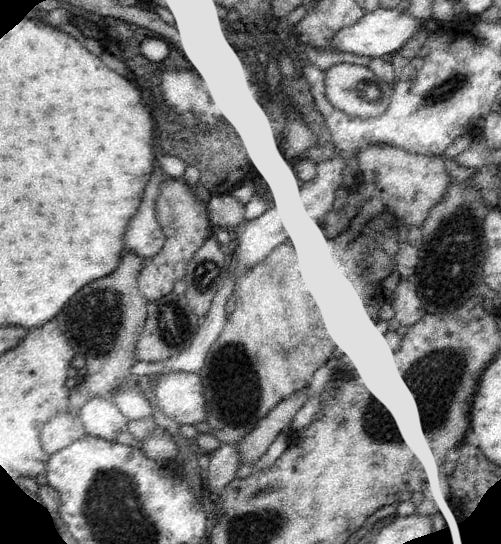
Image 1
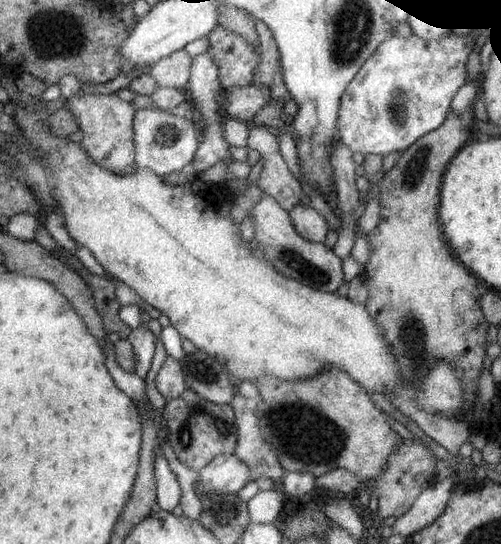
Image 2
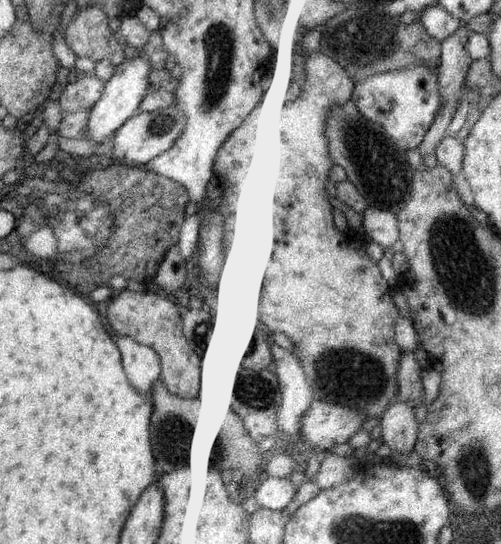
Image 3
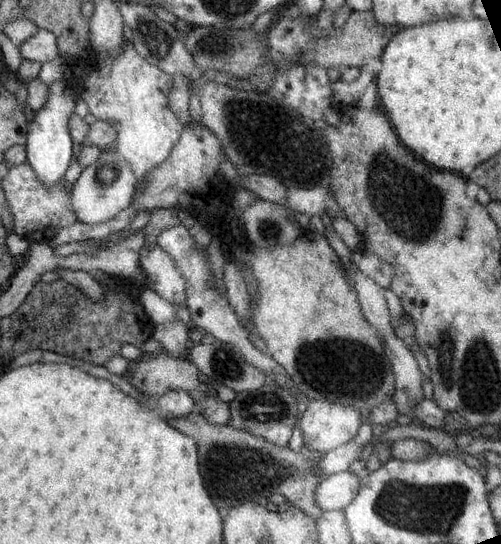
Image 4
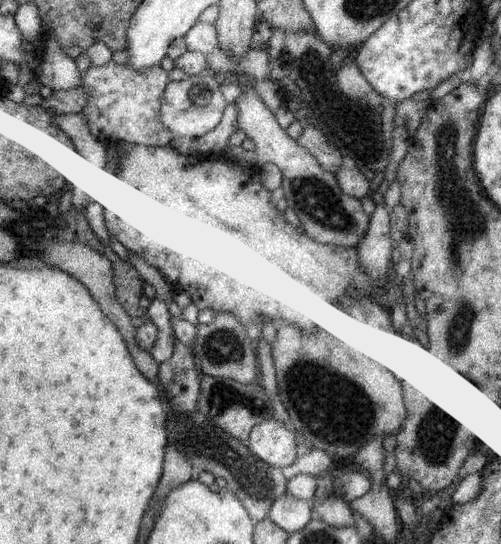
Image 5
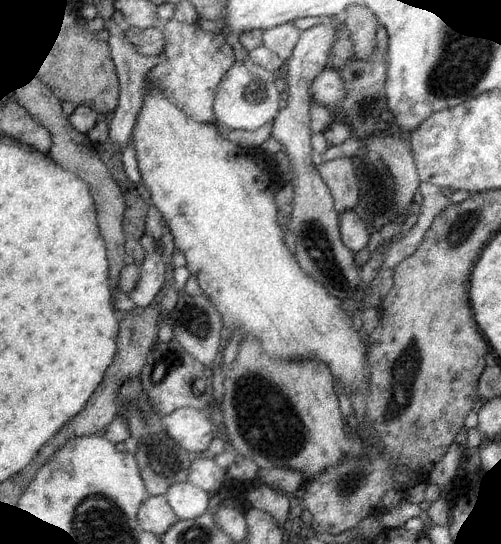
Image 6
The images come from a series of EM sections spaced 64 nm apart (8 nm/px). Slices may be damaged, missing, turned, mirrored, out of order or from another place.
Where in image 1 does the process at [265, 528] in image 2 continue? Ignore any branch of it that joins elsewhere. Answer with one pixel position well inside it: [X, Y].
[101, 420]

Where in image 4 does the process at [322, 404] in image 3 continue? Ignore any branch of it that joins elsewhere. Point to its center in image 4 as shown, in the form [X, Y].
[325, 426]

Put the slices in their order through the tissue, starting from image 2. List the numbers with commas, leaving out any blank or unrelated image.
2, 6, 5, 4, 1, 3

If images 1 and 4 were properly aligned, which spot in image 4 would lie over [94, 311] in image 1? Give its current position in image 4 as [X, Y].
[226, 474]

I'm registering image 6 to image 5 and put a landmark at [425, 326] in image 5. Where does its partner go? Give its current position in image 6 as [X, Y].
[358, 400]

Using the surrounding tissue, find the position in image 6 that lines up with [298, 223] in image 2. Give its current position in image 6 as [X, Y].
[341, 223]

